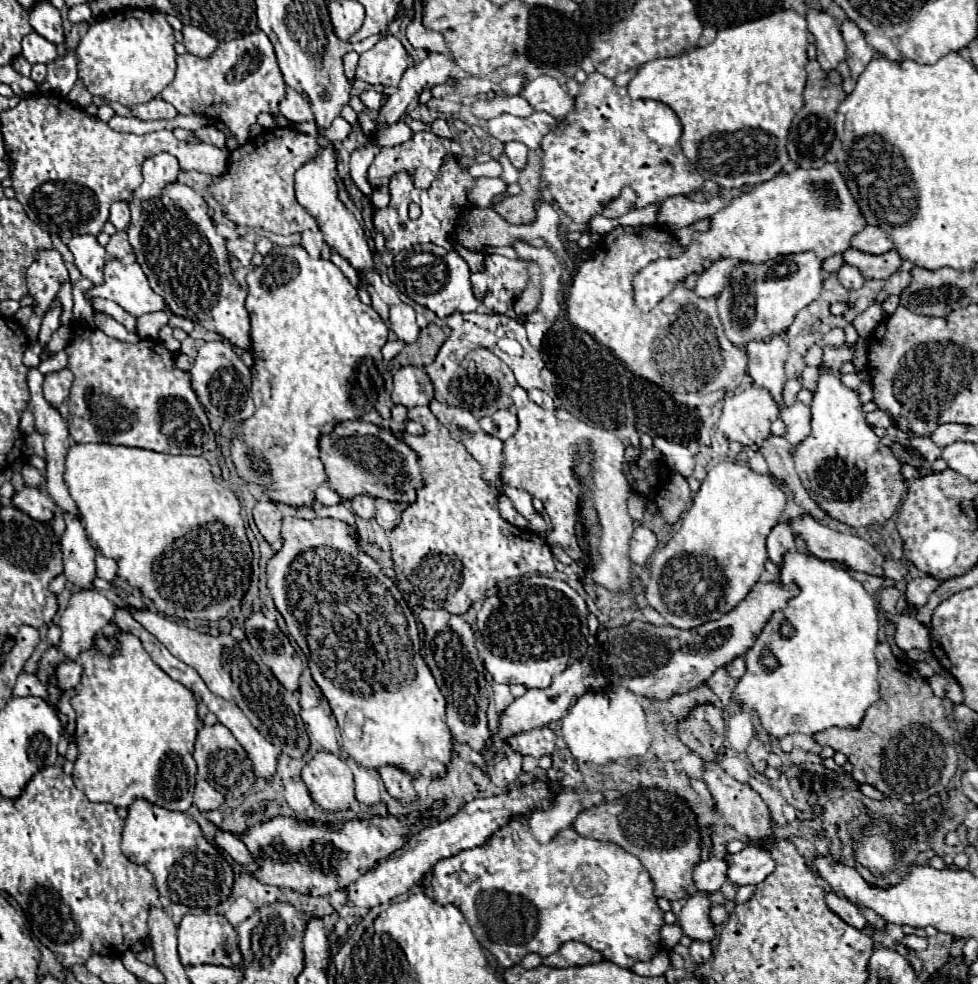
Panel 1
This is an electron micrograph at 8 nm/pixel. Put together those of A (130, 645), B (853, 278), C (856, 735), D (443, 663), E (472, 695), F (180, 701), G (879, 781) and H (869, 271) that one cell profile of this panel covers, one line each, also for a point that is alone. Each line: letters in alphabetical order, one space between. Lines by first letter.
A F
B
C G
D E
H

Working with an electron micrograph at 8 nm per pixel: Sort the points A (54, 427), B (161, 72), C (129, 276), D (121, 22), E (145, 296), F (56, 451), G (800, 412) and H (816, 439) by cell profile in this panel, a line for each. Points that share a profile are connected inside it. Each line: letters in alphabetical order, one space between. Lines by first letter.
A F
B D
C E
G
H

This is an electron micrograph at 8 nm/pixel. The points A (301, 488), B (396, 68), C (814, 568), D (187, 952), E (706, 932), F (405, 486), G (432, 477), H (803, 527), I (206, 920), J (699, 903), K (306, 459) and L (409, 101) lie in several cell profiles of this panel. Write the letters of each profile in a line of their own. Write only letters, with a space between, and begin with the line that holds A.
A K
B
C
D I
E J
F
G
H
L

